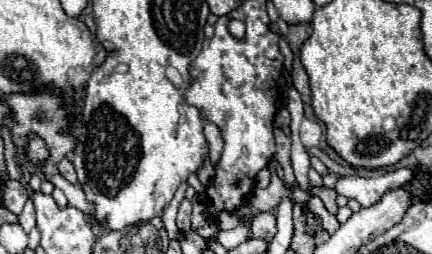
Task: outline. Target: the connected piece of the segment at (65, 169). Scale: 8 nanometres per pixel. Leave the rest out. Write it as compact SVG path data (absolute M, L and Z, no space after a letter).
M63 157L57 167L59 167L59 173L61 173L69 183L73 183L73 185L79 183L79 181L77 181L77 175L75 175L75 169L73 169L73 163L71 163L67 157Z

